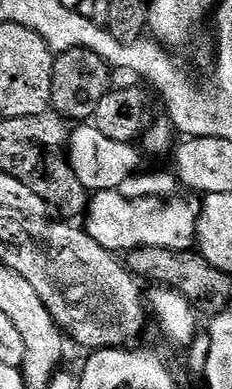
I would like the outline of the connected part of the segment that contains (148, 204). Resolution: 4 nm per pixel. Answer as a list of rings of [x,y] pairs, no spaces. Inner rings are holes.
[[[98,190],[89,199],[83,229],[104,250],[114,252],[138,250],[140,246],[189,250],[197,236],[199,206],[196,201],[188,202],[185,198],[177,197],[165,201],[160,198],[125,198],[117,190]]]

